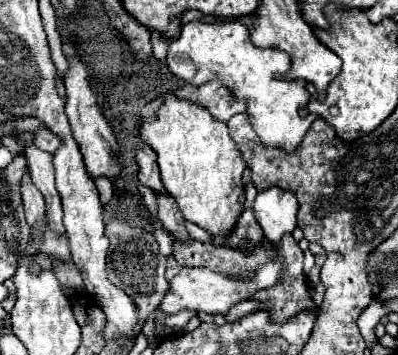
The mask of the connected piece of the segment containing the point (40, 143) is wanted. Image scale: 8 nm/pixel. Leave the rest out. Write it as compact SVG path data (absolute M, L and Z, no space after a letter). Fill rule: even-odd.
M40 128L40 130L36 130L34 144L36 144L40 150L46 150L46 152L54 154L56 148L62 144L62 138L60 138L58 134L54 134L52 130L48 130L48 128Z

